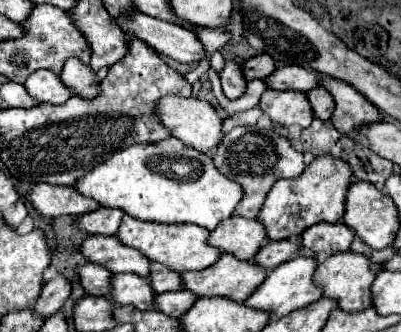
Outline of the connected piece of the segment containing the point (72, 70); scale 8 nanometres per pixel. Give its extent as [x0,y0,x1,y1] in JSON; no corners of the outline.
[60,58,98,98]

